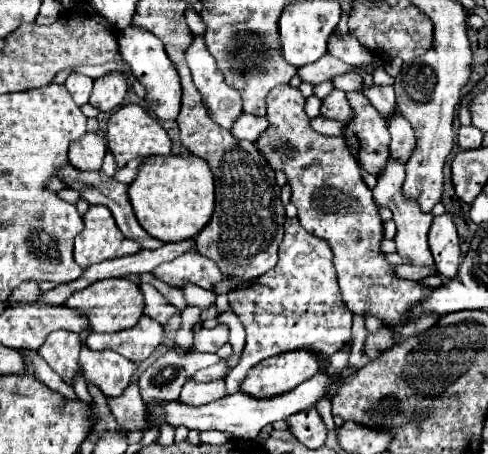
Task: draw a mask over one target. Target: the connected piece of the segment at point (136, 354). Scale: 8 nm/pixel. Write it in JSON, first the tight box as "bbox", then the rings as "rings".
{"bbox":[87,314,163,362],"rings":[[[143,314],[133,328],[117,334],[91,334],[87,340],[91,350],[115,350],[133,362],[143,362],[161,344],[161,338],[163,326]]]}

